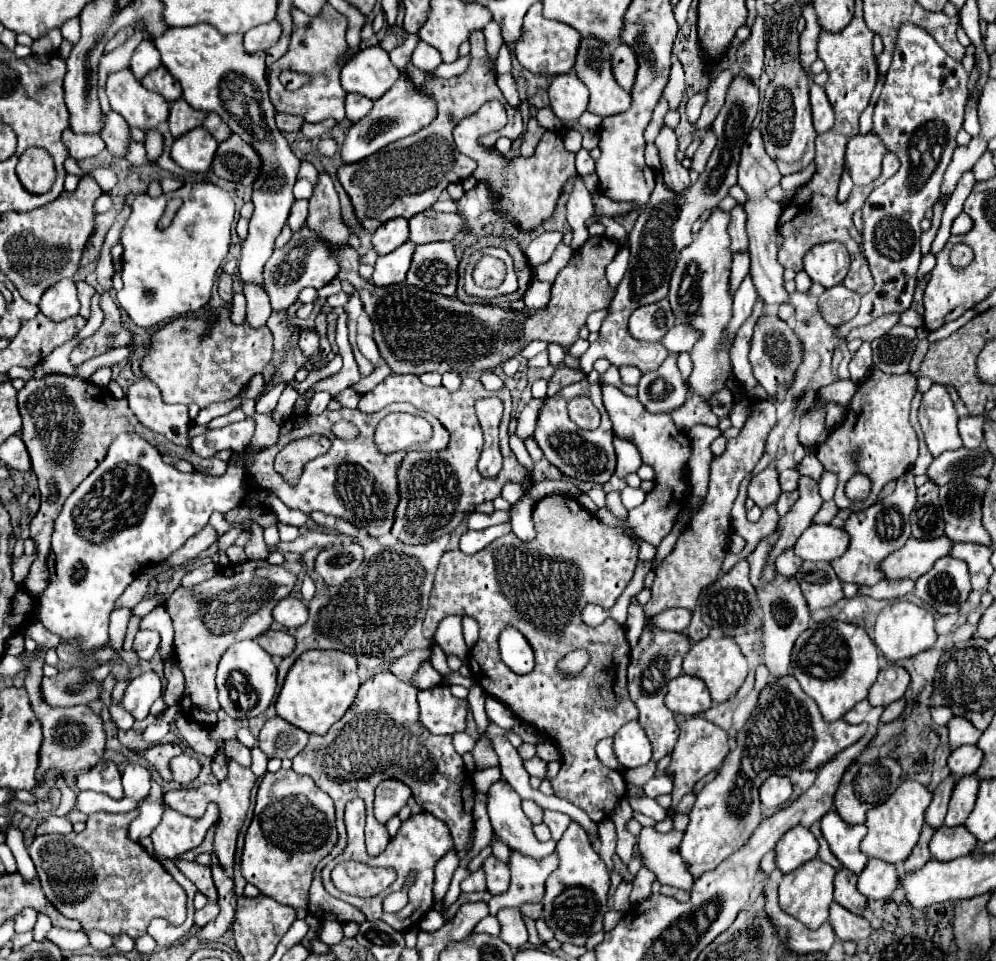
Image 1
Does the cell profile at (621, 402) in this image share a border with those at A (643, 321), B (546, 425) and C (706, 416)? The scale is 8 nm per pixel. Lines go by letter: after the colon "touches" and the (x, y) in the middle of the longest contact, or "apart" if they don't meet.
A: apart
B: touches (606, 411)
C: touches (675, 424)

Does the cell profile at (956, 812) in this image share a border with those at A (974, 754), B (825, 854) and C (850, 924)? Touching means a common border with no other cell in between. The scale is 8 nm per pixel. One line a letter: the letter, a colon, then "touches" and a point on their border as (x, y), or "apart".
A: touches (965, 774)
B: apart
C: apart

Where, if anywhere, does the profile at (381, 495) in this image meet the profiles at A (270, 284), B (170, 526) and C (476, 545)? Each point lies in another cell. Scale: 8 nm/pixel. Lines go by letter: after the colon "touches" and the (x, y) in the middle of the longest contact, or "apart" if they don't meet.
A: apart
B: touches (244, 469)
C: apart

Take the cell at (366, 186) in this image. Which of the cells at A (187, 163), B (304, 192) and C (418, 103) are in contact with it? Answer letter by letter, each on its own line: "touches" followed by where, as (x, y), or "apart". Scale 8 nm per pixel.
A: apart
B: apart
C: touches (406, 136)

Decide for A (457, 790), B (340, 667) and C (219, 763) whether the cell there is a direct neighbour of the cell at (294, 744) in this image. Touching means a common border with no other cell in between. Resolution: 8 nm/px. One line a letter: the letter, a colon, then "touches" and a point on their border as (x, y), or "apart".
A: touches (303, 747)
B: touches (293, 724)
C: apart

